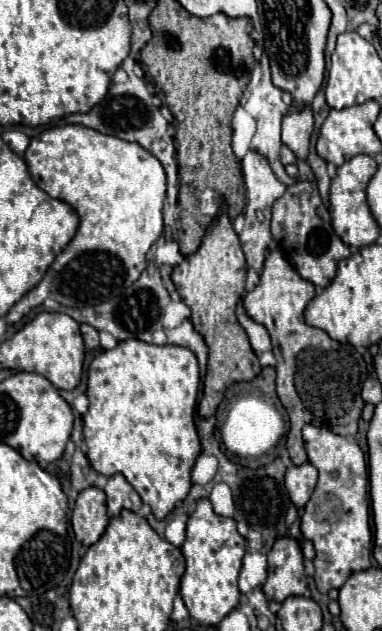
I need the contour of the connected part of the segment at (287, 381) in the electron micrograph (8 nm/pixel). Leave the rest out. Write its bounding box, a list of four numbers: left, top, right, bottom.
[243,248,365,466]

